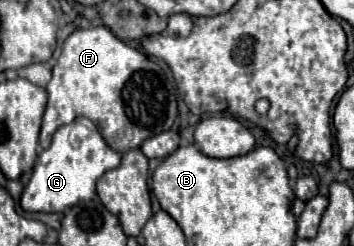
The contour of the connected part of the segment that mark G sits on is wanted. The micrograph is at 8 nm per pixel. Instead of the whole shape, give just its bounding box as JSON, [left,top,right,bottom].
[20,117,122,213]

